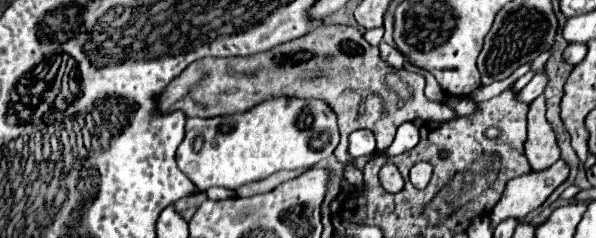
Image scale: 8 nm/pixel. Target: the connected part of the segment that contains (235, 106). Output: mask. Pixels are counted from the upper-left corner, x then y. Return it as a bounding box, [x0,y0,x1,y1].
[156,25,456,157]

